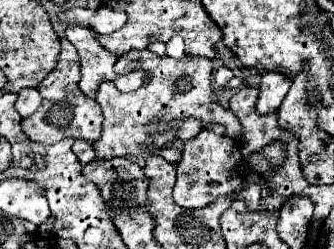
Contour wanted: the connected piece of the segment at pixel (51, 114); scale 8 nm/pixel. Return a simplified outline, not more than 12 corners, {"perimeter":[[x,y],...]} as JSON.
{"perimeter":[[66,37],[38,85],[42,107],[22,119],[28,139],[96,141],[102,111],[80,87]]}

